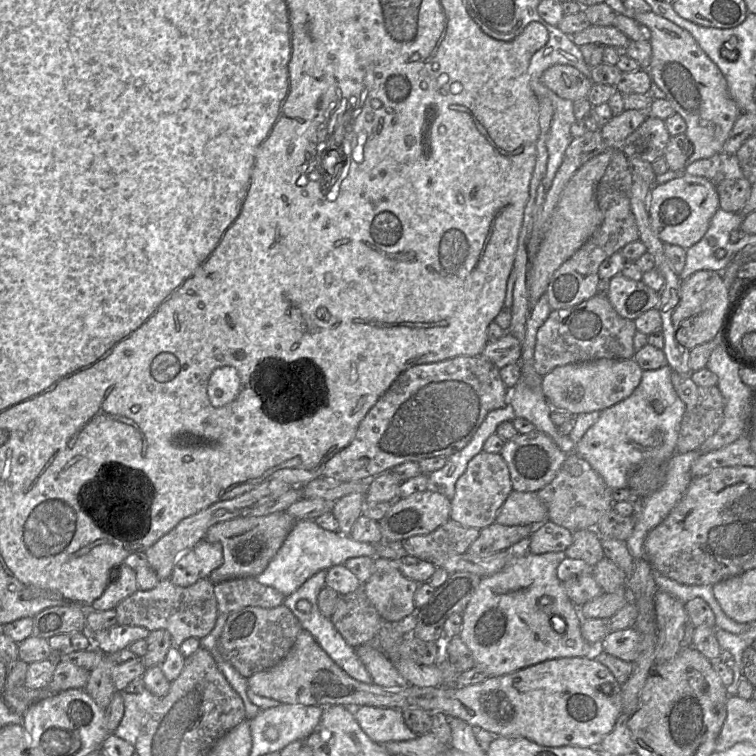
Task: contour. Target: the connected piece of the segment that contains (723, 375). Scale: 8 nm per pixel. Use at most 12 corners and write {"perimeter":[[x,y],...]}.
{"perimeter":[[719,345],[706,369],[716,374],[723,422],[699,447],[719,450],[749,434],[754,389]]}

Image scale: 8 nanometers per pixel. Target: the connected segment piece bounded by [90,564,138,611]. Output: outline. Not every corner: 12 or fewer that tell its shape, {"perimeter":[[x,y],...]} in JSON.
{"perimeter":[[124,564],[120,574],[91,605],[115,608],[138,590],[135,570]]}

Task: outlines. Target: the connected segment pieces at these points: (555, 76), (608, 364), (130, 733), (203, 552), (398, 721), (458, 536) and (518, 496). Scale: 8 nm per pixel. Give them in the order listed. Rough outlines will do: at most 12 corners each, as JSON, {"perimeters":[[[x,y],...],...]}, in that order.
{"perimeters":[[[569,65],[545,70],[541,82],[559,97],[586,98],[593,82]],[[634,359],[556,367],[542,390],[574,416],[628,398],[643,370]],[[146,688],[120,694],[125,711],[113,734],[134,746],[161,698]],[[200,540],[169,577],[187,587],[223,562],[222,546]],[[345,706],[374,742],[414,739],[401,710]],[[452,519],[401,541],[410,556],[431,560],[468,551],[481,529]],[[512,490],[496,523],[539,525],[548,512],[537,492]]]}

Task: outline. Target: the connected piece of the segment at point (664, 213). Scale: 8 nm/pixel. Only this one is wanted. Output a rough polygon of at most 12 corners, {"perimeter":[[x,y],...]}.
{"perimeter":[[684,174],[651,190],[663,243],[690,248],[718,209],[715,186]]}

